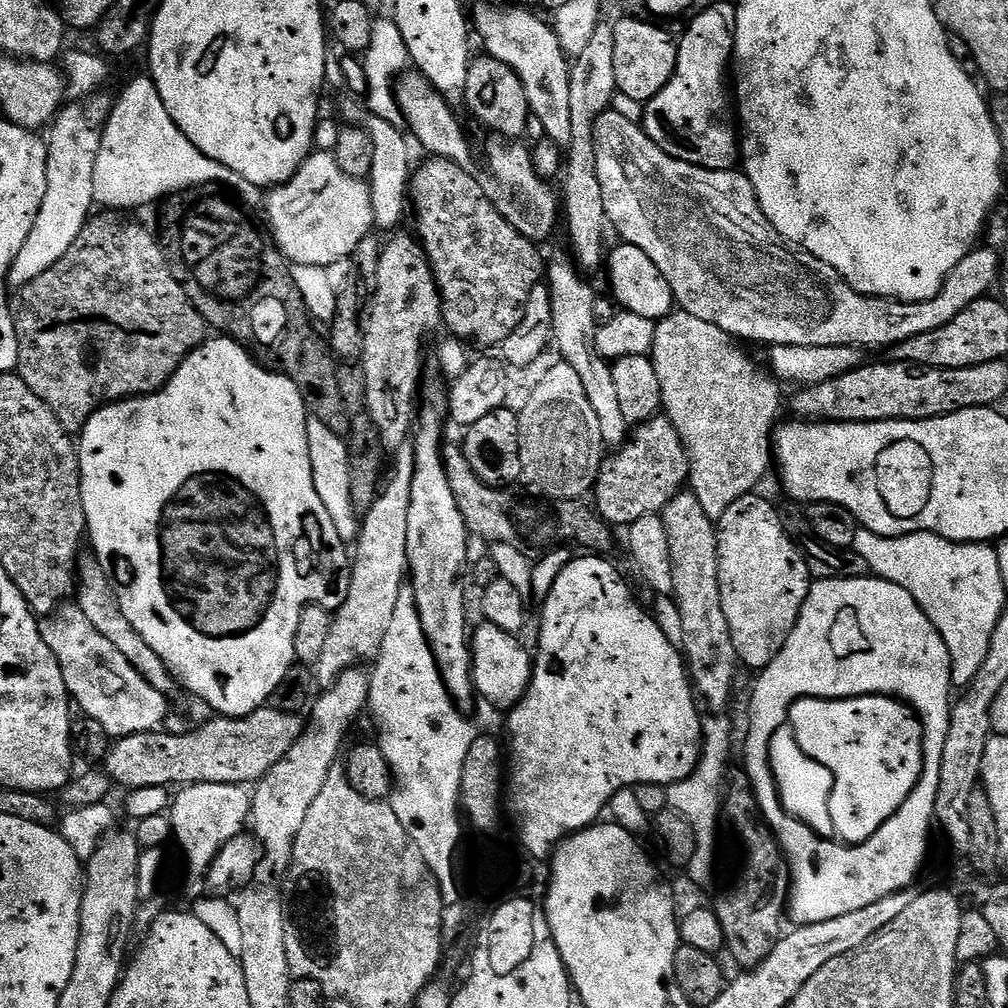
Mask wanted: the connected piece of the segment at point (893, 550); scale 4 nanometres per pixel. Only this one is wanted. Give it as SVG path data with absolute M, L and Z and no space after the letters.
M857 527L854 534L852 551L862 554L870 566L873 576L886 582L894 582L894 586L902 586L918 606L934 622L934 630L942 634L942 642L946 642L946 650L952 663L952 682L957 689L967 689L972 679L982 670L982 662L986 662L986 650L990 650L990 638L994 628L998 626L1000 616L1006 611L1004 592L1006 586L1002 582L1002 573L998 571L998 554L991 543L957 544L955 540L947 540L933 532L915 532L909 536L879 536L870 530Z

